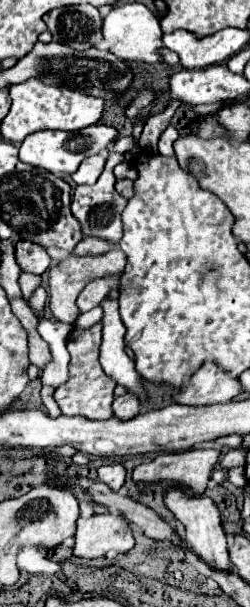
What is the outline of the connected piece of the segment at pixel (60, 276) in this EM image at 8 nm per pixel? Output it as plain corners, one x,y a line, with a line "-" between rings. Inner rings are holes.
120,249
108,251
104,255
94,255
94,257
92,255
86,255
86,257
70,255
70,257
66,257
60,265
56,265
56,267
50,269
50,281
48,281
48,295
50,295
50,299
48,299
48,305
50,305
52,315
58,321
62,321
62,323
72,323
80,315
80,311
76,307
76,297
80,295
82,287
90,279
124,271
124,265
126,265
126,255
122,255

